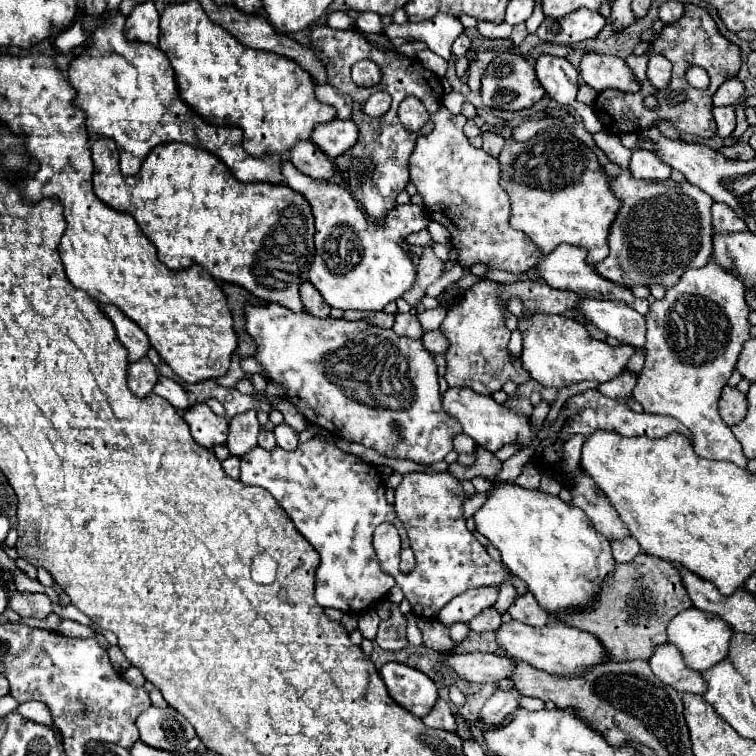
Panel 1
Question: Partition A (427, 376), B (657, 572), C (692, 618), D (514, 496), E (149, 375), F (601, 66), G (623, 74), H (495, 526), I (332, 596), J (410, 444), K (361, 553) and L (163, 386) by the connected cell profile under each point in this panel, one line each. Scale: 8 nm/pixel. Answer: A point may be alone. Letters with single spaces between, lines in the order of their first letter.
A J
B
C
D H
E
F G
I K
L

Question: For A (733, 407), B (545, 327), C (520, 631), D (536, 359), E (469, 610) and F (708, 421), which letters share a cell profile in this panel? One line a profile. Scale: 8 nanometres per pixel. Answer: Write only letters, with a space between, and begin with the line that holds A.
A
B D
C
E
F

